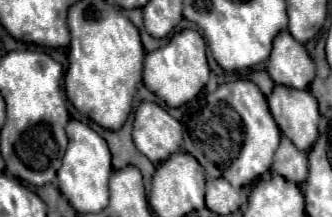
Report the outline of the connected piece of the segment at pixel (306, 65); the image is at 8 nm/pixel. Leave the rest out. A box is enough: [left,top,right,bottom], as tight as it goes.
[267,30,315,88]

